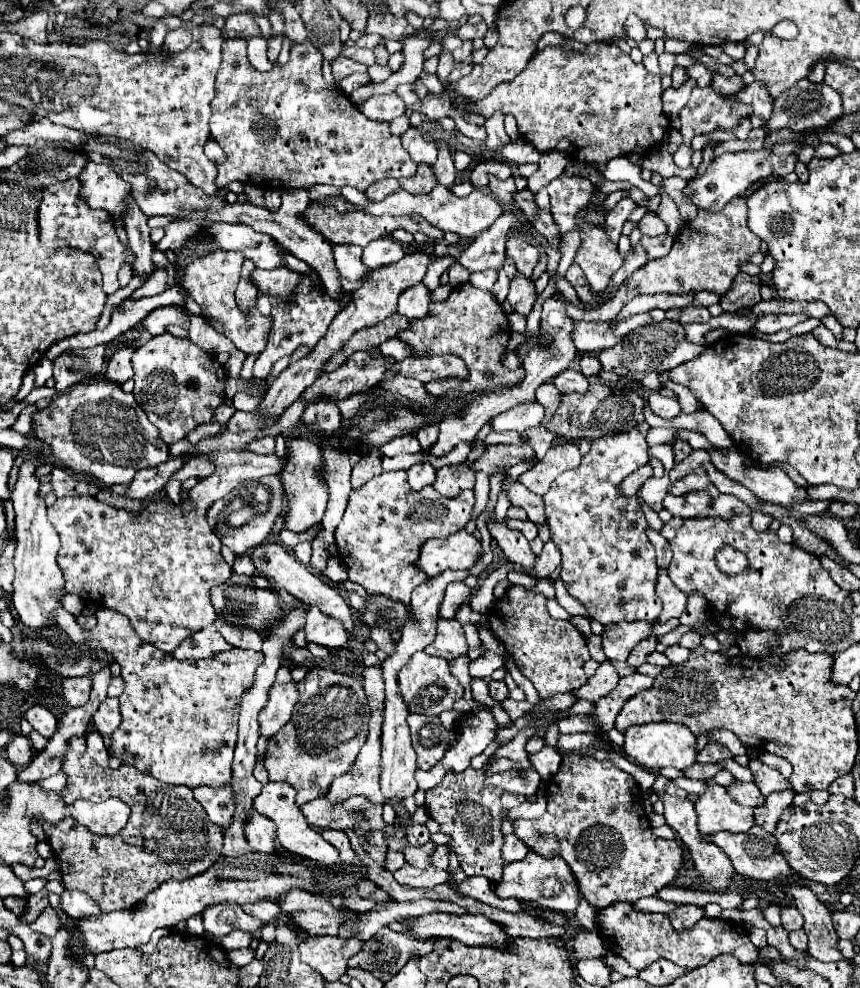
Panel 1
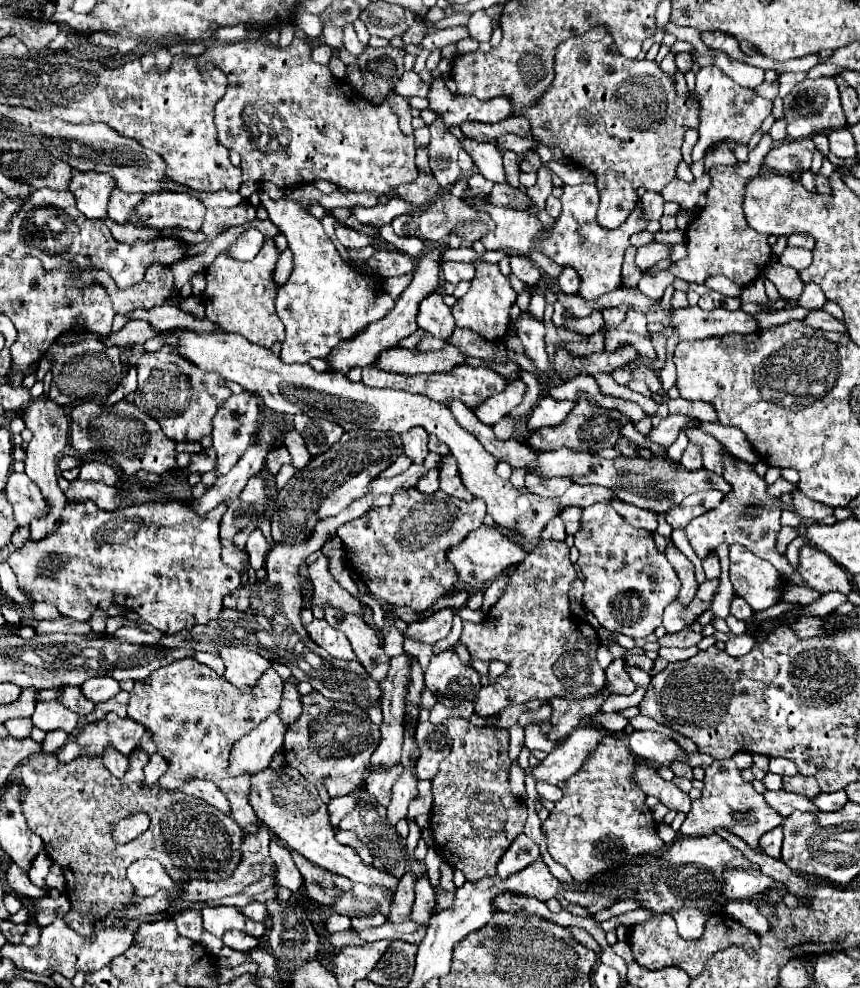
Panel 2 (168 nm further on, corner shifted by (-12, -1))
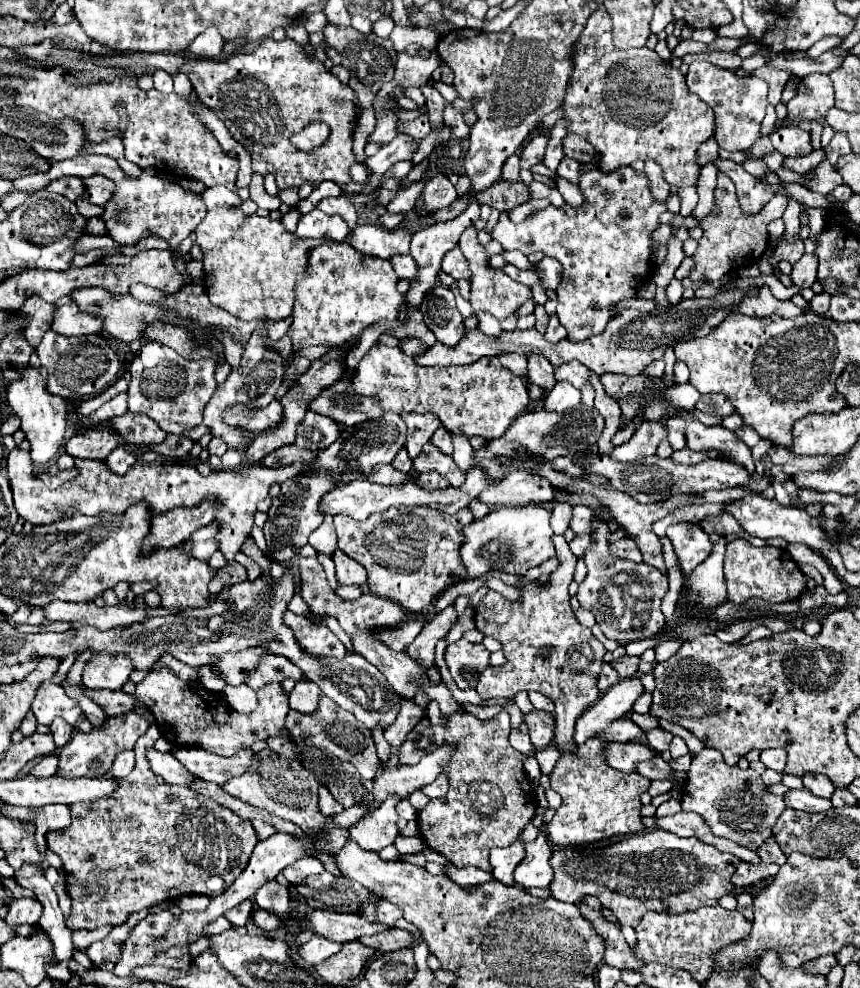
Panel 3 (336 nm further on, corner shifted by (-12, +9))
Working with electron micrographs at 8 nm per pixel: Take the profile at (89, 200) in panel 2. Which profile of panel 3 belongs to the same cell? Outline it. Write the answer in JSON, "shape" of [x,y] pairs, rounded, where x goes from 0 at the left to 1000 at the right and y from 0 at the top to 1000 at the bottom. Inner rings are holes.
{"shape":[[[72,178],[67,182],[63,182],[58,188],[56,188],[58,194],[70,194],[72,198],[77,198],[79,202],[88,204],[91,200],[95,200],[95,196],[100,194],[100,186],[98,186],[98,180],[91,180],[91,178]]]}

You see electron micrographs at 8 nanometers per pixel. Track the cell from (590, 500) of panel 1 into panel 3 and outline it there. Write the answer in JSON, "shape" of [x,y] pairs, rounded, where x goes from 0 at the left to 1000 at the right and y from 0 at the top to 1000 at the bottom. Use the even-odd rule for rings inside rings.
{"shape":[[[698,516],[688,528],[686,545],[691,551],[681,557],[679,569],[684,573],[684,583],[672,595],[672,609],[688,617],[693,623],[695,634],[700,640],[712,648],[749,648],[765,644],[772,636],[772,623],[767,617],[770,605],[777,599],[777,583],[767,579],[760,573],[753,573],[751,569],[740,571],[728,565],[714,565],[709,563],[709,528],[700,522],[702,516]],[[709,589],[730,589],[723,593],[712,593]],[[723,609],[723,611],[719,611]]]}

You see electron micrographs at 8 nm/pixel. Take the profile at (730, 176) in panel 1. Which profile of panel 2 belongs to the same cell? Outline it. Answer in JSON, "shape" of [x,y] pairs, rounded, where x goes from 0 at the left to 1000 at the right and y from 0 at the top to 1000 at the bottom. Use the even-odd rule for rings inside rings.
{"shape":[[[935,140],[935,142],[921,142],[921,144],[914,144],[914,146],[905,146],[900,148],[891,160],[888,160],[888,166],[898,172],[905,172],[905,174],[914,174],[914,176],[921,176],[926,172],[935,174],[935,172],[942,172],[942,164],[944,164],[944,152],[947,152],[947,144],[942,140]]]}

